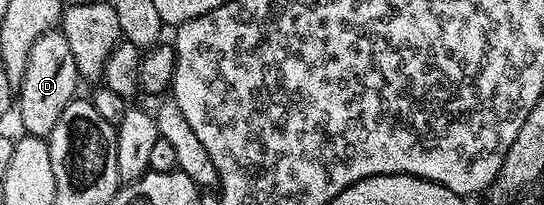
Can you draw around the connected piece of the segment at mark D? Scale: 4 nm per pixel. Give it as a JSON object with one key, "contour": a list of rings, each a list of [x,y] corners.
{"contour":[[[63,32],[41,35],[41,39],[33,43],[33,51],[29,51],[23,82],[17,87],[17,113],[19,109],[22,132],[32,137],[50,138],[53,127],[57,127],[57,119],[61,119],[61,111],[65,111],[70,101],[76,100],[78,85],[81,85],[81,78],[77,63],[73,63],[73,51],[69,51]]]}

